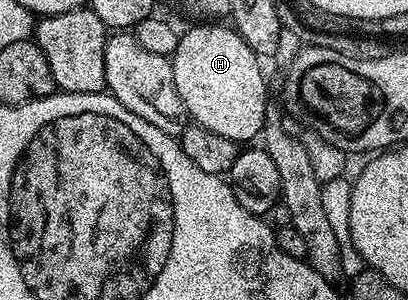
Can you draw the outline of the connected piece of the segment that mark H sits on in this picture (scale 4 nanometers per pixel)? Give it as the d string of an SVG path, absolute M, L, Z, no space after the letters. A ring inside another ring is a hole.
M201 22L198 28L180 33L171 57L175 86L196 123L223 134L223 138L244 142L252 136L260 137L265 127L265 76L261 73L262 61L236 28L221 24Z

